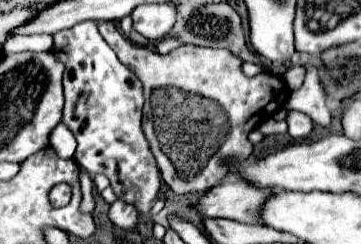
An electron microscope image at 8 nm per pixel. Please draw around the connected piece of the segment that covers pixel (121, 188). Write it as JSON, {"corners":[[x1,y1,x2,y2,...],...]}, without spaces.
{"corners":[[82,21,70,29,62,29,52,35,54,37,54,57,64,65,64,117,62,123,74,133,78,147,74,153,76,163,90,175,106,175,110,179,112,191,116,193,118,199,138,205,142,209,142,223,150,225,150,207,154,203,154,197,162,185,160,173,154,161,154,155,150,151,150,145,142,133,140,121,142,121,142,105,144,105,144,95,142,95,142,85,130,69,126,69,116,53,110,49,110,45,104,41,104,37,98,33,98,27,94,21]]}

